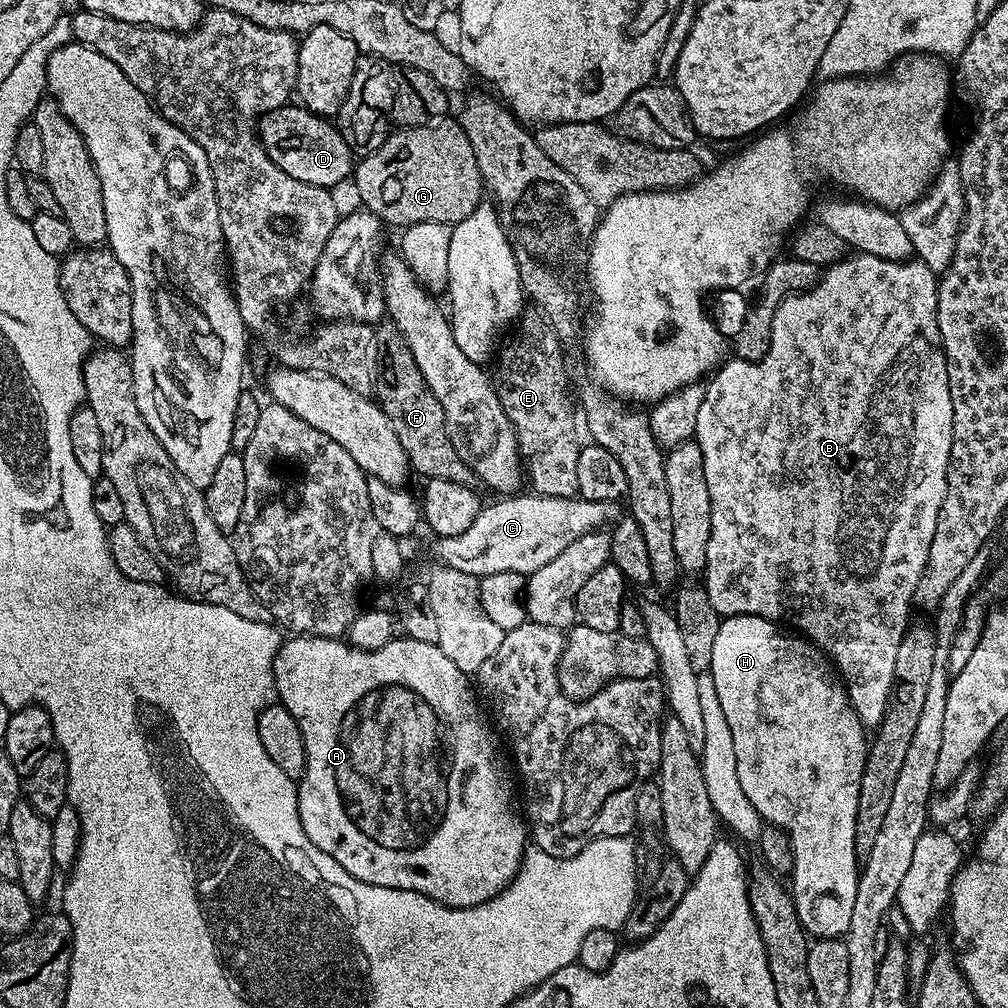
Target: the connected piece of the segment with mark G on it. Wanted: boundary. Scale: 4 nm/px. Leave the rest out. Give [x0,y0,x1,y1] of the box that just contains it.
[354,118,486,230]

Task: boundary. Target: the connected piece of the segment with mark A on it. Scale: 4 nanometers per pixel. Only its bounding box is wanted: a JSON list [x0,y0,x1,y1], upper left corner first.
[272,634,530,908]

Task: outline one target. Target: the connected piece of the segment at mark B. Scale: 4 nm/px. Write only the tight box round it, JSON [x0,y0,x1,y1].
[694,254,952,730]

